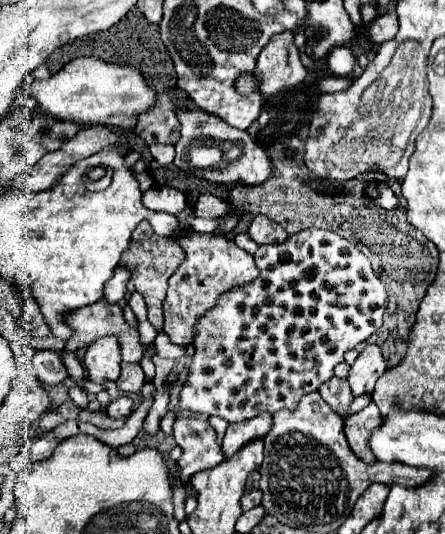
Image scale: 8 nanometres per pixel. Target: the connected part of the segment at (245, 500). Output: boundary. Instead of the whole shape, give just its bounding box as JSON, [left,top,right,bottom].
[240,490,262,512]

